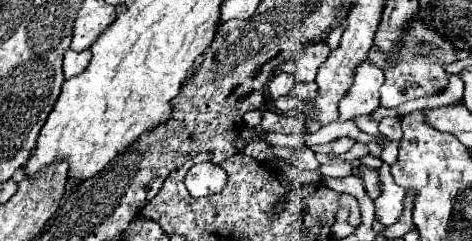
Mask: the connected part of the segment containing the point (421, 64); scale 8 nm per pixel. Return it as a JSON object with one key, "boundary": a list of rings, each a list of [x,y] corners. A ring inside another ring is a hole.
{"boundary":[[[418,17],[412,19],[410,29],[404,33],[404,43],[402,43],[402,61],[398,61],[398,65],[386,69],[384,53],[378,53],[378,49],[370,49],[370,59],[376,65],[382,65],[384,73],[386,73],[386,81],[382,85],[380,91],[380,99],[382,99],[382,107],[396,107],[404,101],[410,99],[418,99],[418,97],[428,97],[432,93],[438,93],[438,81],[446,81],[448,83],[448,75],[442,67],[442,63],[452,63],[456,61],[456,51],[452,49],[452,45],[448,41],[444,41],[442,35],[438,35],[436,31],[424,29],[418,23]],[[434,77],[438,77],[438,81],[434,81]]]}

